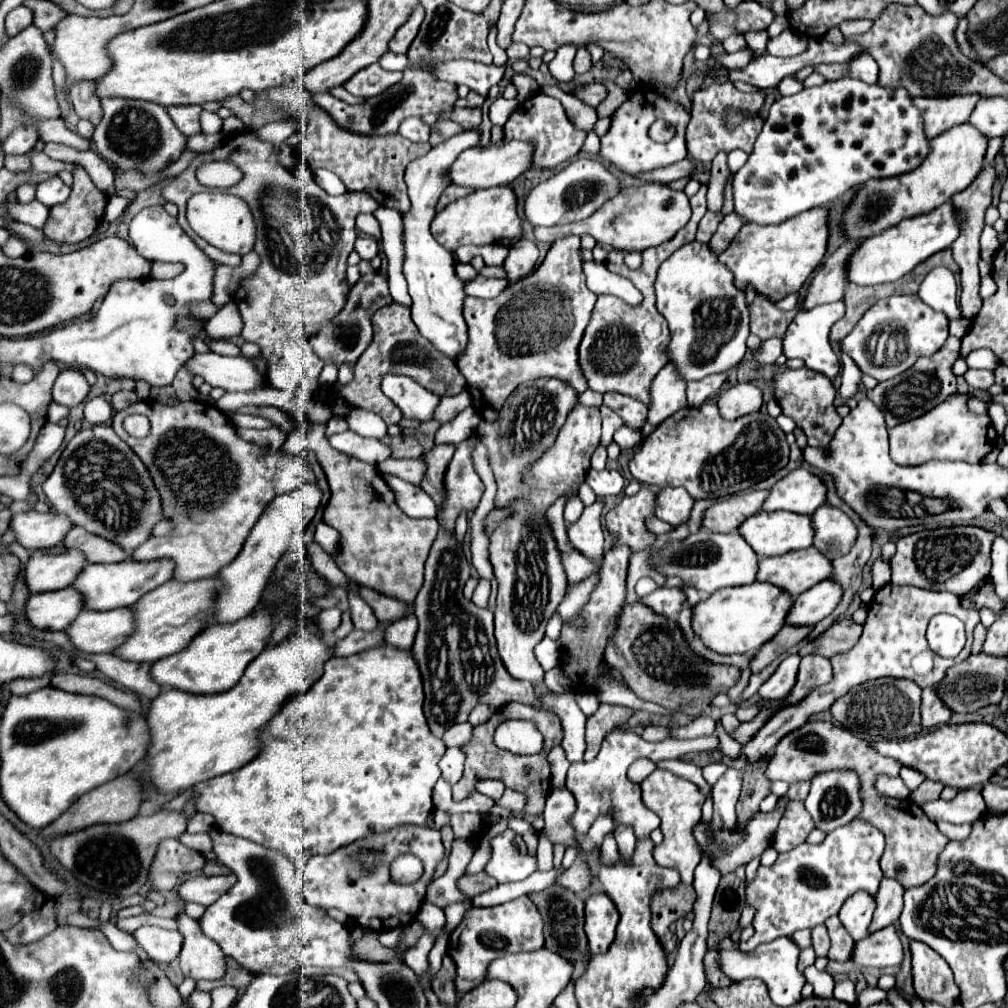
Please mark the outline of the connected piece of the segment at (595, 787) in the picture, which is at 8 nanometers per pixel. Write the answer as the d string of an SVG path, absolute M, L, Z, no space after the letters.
M612 730L604 742L602 748L598 752L598 756L592 762L582 762L582 764L572 764L568 770L568 778L566 778L566 786L568 790L574 794L576 802L578 802L578 810L572 816L572 826L576 830L576 834L586 834L592 826L592 822L596 820L598 814L606 814L608 808L612 806L616 810L616 818L620 824L632 824L634 832L638 838L650 836L650 832L654 828L660 826L660 818L648 810L642 804L640 798L640 786L630 782L626 772L630 768L630 764L638 758L648 758L653 762L662 760L670 760L670 758L680 758L682 754L688 752L702 752L708 748L716 748L720 744L718 740L718 732L704 736L704 738L692 738L692 740L662 740L662 742L646 742L642 740L638 734L634 734L632 730Z

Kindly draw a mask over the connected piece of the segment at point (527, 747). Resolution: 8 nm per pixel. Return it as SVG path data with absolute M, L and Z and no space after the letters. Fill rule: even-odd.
M502 722L496 728L494 742L518 756L530 756L544 750L544 736L532 722Z

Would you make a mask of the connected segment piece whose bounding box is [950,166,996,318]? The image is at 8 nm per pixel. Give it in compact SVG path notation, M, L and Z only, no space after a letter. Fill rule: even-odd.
M988 166L982 170L982 174L976 176L976 180L972 182L972 186L968 186L968 190L962 190L960 194L952 196L952 206L960 218L960 236L956 238L956 242L952 244L952 254L954 254L954 262L960 266L960 310L964 318L974 318L980 312L982 300L978 296L978 286L980 286L980 274L978 274L978 260L980 260L980 234L984 228L984 212L992 202L992 184L994 184L996 172L994 166Z

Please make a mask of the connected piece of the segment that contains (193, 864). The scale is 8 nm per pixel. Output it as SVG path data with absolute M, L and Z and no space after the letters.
M168 838L158 844L148 878L156 892L166 894L174 888L180 874L202 868L204 868L204 856L200 852L184 846L180 840Z

